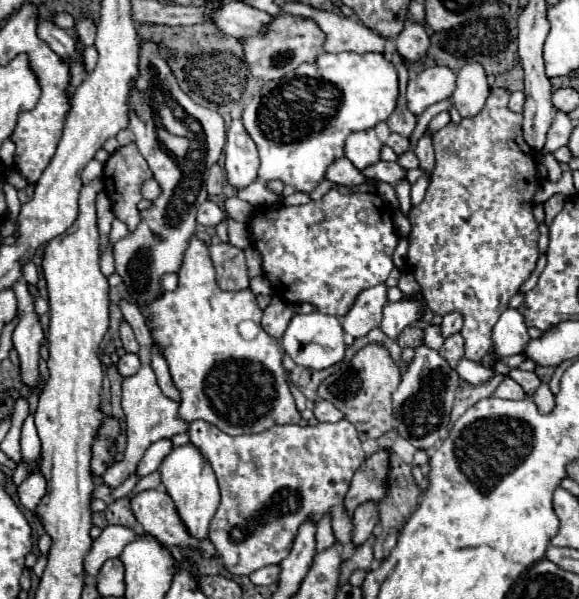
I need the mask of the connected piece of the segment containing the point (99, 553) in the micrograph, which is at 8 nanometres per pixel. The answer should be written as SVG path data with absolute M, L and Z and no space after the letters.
M108 525L108 527L100 533L100 537L94 541L92 551L88 553L88 557L86 557L86 561L84 561L86 573L88 573L88 575L96 575L98 569L100 569L108 559L118 557L128 543L132 543L132 541L136 541L136 539L140 539L140 537L144 537L144 535L140 535L140 533L124 533L124 527L120 527L120 525Z

